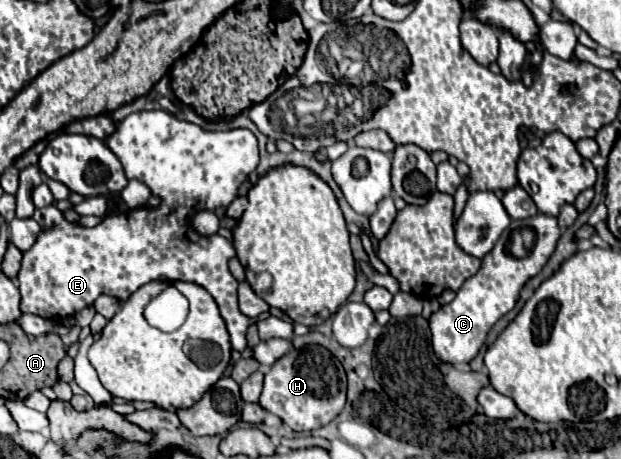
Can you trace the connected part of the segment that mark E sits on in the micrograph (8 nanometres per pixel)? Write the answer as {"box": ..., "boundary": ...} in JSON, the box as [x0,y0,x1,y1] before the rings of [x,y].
{"box":[18,110,270,352],"boundary":[[[142,110],[142,112],[128,114],[124,120],[120,120],[120,122],[116,124],[114,132],[112,132],[110,136],[106,136],[102,142],[110,148],[110,152],[114,152],[114,156],[118,156],[118,160],[122,162],[124,174],[126,174],[126,176],[132,176],[132,178],[136,178],[136,180],[140,180],[140,182],[144,182],[144,184],[152,190],[154,196],[160,196],[160,198],[162,198],[162,206],[160,206],[158,210],[142,210],[142,208],[136,210],[136,208],[134,208],[134,210],[128,210],[126,214],[110,214],[110,216],[106,216],[106,218],[104,218],[96,228],[84,228],[84,226],[80,226],[80,224],[72,224],[72,222],[68,222],[55,204],[41,208],[41,210],[36,208],[33,218],[38,222],[42,231],[38,234],[38,240],[34,242],[34,246],[24,254],[24,258],[22,258],[22,266],[20,266],[20,272],[18,272],[18,288],[20,288],[20,294],[22,294],[20,310],[22,310],[22,312],[36,314],[36,316],[42,316],[42,318],[60,318],[60,320],[64,320],[64,318],[76,316],[76,314],[78,314],[80,310],[84,310],[86,306],[92,306],[94,300],[96,300],[100,294],[114,296],[116,300],[122,302],[122,300],[128,300],[128,298],[130,298],[138,288],[142,288],[144,284],[148,284],[148,282],[152,282],[152,280],[168,282],[168,284],[172,284],[172,282],[176,282],[176,280],[182,280],[182,282],[194,282],[194,284],[202,286],[202,288],[204,288],[204,290],[206,290],[206,292],[216,300],[218,310],[220,310],[220,316],[224,318],[226,328],[228,328],[228,334],[230,334],[232,350],[236,350],[236,352],[244,352],[244,348],[246,348],[246,332],[248,332],[250,324],[254,324],[252,318],[258,318],[260,314],[268,312],[270,306],[268,306],[260,296],[254,294],[254,290],[250,288],[250,284],[248,284],[246,280],[240,282],[238,286],[238,280],[230,274],[230,270],[228,270],[228,260],[234,256],[234,248],[232,248],[230,240],[228,240],[228,238],[222,238],[222,236],[200,236],[200,234],[192,228],[190,220],[192,220],[192,216],[194,216],[196,212],[200,212],[200,210],[214,210],[214,208],[218,208],[218,206],[228,206],[228,204],[236,198],[238,186],[248,178],[248,174],[250,174],[250,172],[256,168],[256,164],[258,164],[258,142],[256,142],[256,138],[254,138],[254,134],[252,134],[250,130],[204,132],[202,128],[198,128],[198,126],[194,126],[194,124],[190,124],[190,122],[176,120],[172,114],[168,114],[168,112],[164,112],[164,110]]]}

